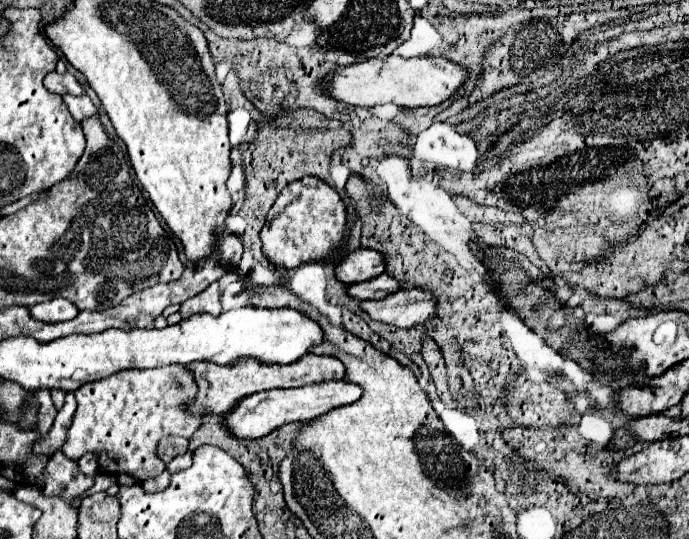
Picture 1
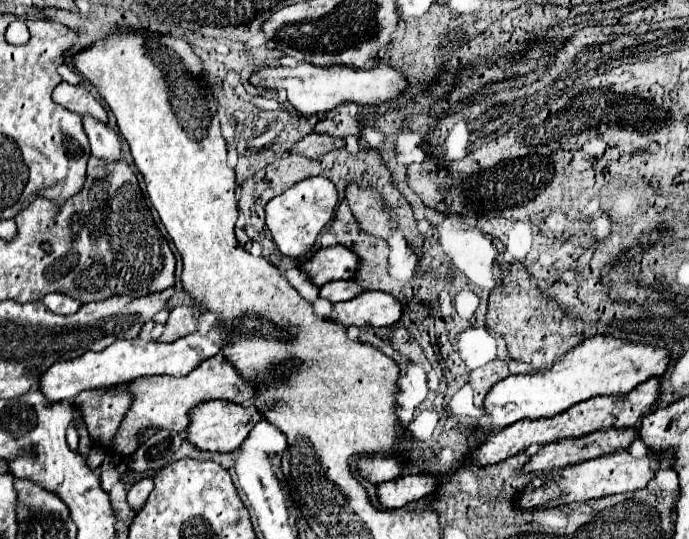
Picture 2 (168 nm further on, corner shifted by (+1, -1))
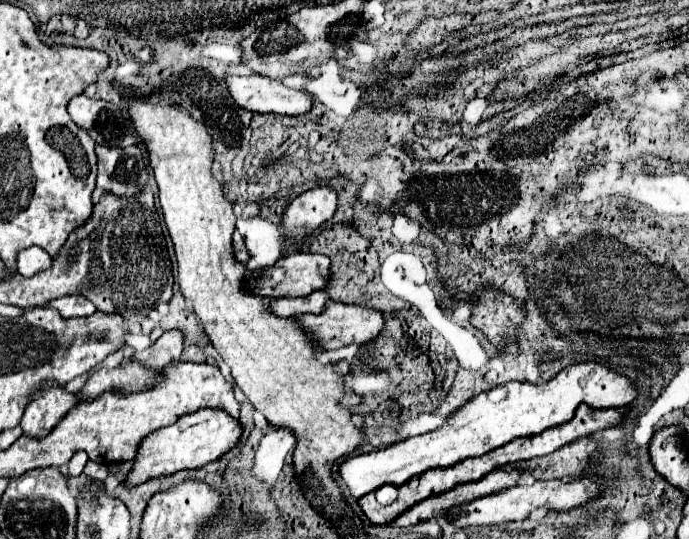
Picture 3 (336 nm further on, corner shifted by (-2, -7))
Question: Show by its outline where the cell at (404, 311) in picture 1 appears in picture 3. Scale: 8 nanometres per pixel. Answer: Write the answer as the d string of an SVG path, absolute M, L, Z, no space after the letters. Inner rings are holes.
M330 301L330 307L326 307L324 313L314 315L306 313L300 319L302 329L312 337L312 341L318 345L318 349L340 349L350 343L366 343L378 337L378 333L384 329L384 315L382 311L366 305L352 305L342 301Z

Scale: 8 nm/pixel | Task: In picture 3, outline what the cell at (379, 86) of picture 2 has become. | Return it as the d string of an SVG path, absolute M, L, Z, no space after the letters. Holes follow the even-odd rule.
M230 75L226 77L230 95L248 111L304 115L312 111L314 99L304 89L286 87L282 81L264 75Z

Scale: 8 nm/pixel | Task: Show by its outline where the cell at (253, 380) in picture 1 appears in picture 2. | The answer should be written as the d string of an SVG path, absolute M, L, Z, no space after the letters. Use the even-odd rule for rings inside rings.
M217 353L207 361L201 361L189 375L183 377L143 377L127 385L127 391L133 395L133 403L115 435L115 451L123 455L133 455L135 449L141 445L139 435L147 429L169 429L169 431L185 431L189 425L187 411L203 401L211 399L227 399L233 403L243 403L245 399L253 399L255 387L251 387L243 377L235 371L235 367Z

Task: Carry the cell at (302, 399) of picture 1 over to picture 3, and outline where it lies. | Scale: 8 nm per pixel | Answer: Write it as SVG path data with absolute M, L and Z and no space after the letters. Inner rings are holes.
M198 409L194 413L182 415L174 425L164 427L158 435L150 435L146 443L142 443L142 451L138 451L134 459L134 471L126 477L126 485L144 483L154 475L170 475L178 469L198 469L236 447L242 437L242 425L224 409Z

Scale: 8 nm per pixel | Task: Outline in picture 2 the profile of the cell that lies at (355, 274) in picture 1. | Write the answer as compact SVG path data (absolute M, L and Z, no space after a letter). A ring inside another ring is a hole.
M343 245L321 247L309 259L299 263L299 269L305 271L309 275L309 281L317 287L329 281L351 279L355 275L355 267L357 255L351 249L345 249Z

